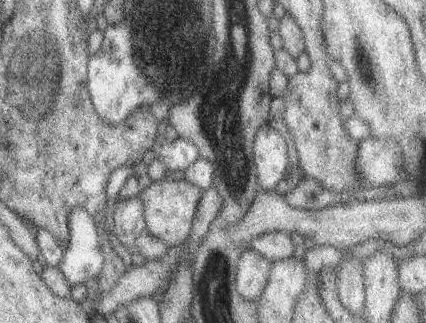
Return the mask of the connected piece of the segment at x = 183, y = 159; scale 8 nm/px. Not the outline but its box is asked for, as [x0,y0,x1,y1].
[152,137,198,174]

